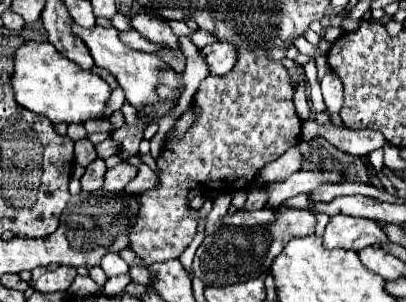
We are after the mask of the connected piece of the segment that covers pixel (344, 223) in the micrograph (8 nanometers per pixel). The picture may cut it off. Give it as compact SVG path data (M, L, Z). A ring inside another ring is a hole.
M338 214L330 218L324 230L324 246L326 248L344 248L344 250L362 250L374 244L386 244L386 234L378 228L374 220L354 218Z

